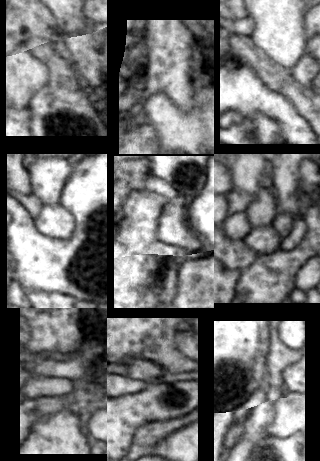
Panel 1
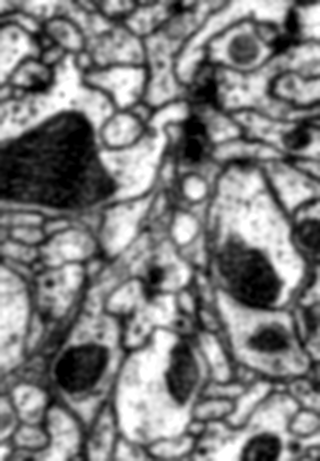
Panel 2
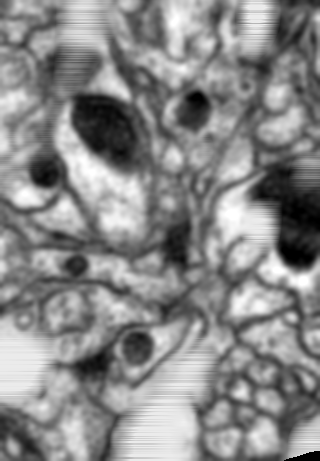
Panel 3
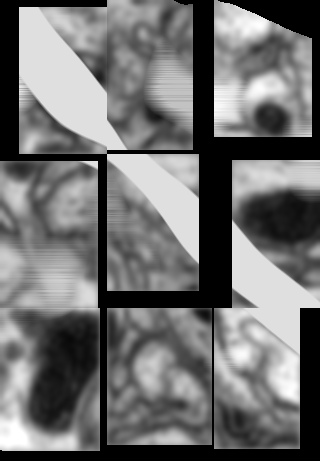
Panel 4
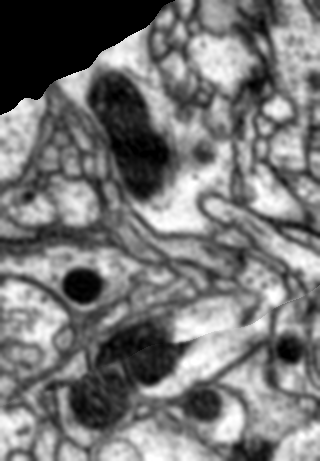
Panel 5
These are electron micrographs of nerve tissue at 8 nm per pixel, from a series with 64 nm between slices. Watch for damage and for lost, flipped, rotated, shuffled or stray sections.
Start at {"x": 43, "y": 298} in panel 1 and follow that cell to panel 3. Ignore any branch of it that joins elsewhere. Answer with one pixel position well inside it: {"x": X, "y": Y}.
{"x": 238, "y": 160}

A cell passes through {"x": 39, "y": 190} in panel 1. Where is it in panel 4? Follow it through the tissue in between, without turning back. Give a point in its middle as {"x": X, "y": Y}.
{"x": 7, "y": 261}

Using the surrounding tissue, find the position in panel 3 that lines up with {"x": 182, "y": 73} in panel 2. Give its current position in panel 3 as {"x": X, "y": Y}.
{"x": 194, "y": 316}

